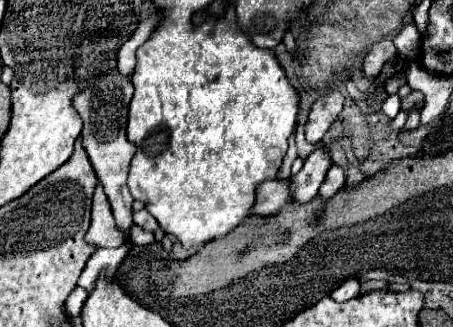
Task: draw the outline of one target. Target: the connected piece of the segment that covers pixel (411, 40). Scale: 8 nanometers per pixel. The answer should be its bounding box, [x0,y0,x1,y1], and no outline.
[393,25,421,61]

